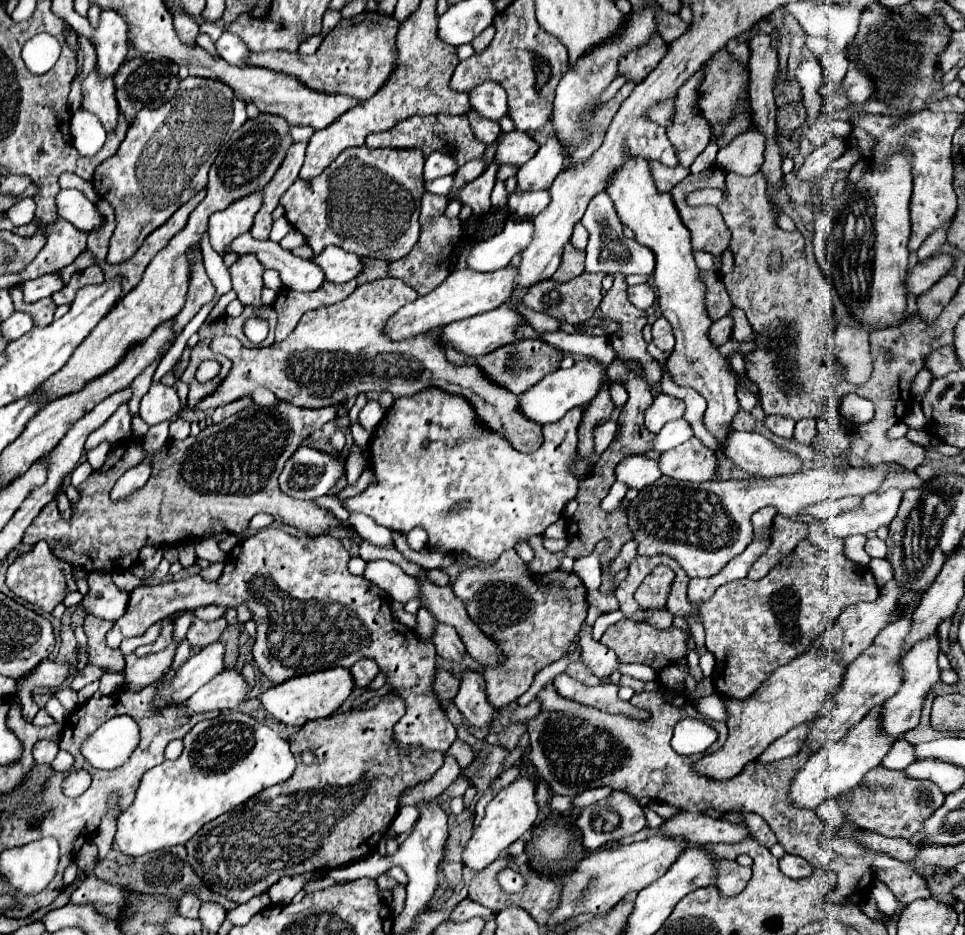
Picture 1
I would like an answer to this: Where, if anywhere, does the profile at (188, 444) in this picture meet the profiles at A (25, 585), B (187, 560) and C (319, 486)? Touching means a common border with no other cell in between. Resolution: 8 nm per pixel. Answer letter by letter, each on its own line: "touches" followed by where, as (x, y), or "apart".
A: touches (45, 541)
B: touches (185, 542)
C: touches (291, 496)

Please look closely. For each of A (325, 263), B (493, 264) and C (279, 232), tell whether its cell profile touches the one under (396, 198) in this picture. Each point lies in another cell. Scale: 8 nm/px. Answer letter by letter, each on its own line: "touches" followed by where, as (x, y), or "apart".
A: touches (341, 249)
B: apart
C: touches (289, 222)

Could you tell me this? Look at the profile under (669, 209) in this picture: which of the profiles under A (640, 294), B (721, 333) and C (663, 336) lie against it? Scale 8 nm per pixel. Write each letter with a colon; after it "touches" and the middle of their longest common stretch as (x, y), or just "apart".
A: touches (656, 293)
B: touches (709, 338)
C: touches (672, 330)

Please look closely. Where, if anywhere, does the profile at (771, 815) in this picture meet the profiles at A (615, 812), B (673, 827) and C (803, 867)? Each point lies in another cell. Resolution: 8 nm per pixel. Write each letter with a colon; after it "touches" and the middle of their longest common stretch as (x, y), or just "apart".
A: touches (627, 793)
B: touches (692, 811)
C: touches (802, 858)

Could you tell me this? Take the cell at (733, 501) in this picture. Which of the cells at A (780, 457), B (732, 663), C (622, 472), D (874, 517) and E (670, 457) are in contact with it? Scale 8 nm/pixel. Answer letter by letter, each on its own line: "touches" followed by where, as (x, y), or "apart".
A: touches (777, 476)
B: touches (671, 557)
C: touches (650, 483)
D: touches (868, 493)
E: touches (687, 481)

